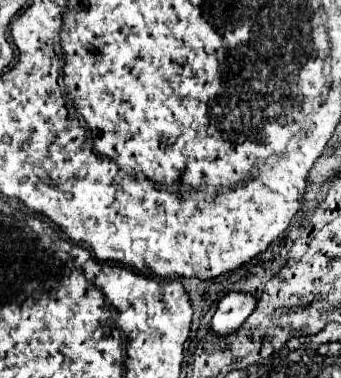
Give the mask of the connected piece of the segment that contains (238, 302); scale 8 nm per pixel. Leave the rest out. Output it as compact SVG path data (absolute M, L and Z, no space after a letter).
M229 292L219 302L219 308L211 320L211 330L215 334L229 334L239 324L243 324L253 312L257 300L249 292Z

